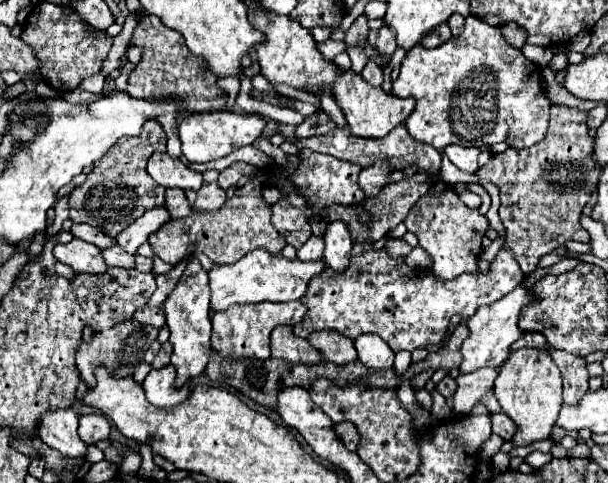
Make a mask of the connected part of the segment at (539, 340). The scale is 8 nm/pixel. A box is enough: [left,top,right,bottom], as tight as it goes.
[512,333,546,351]

